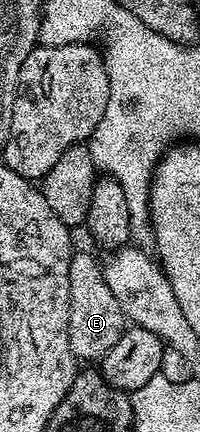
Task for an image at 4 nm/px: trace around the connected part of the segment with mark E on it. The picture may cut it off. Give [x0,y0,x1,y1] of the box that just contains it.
[69,252,125,363]

